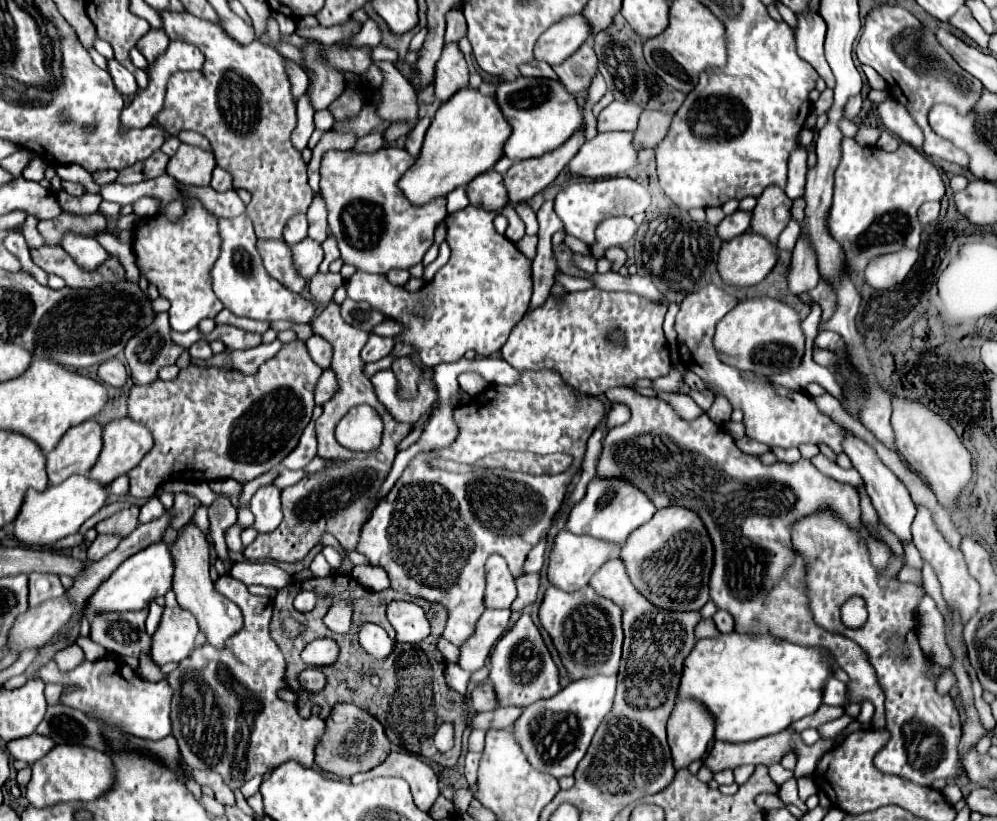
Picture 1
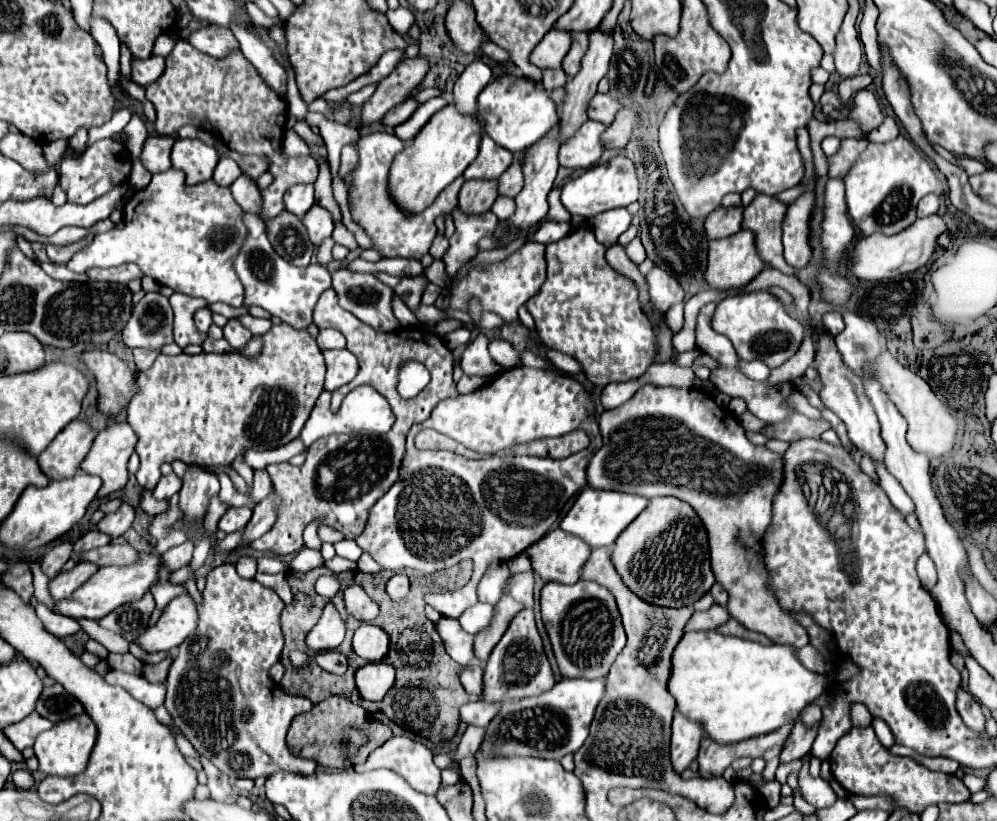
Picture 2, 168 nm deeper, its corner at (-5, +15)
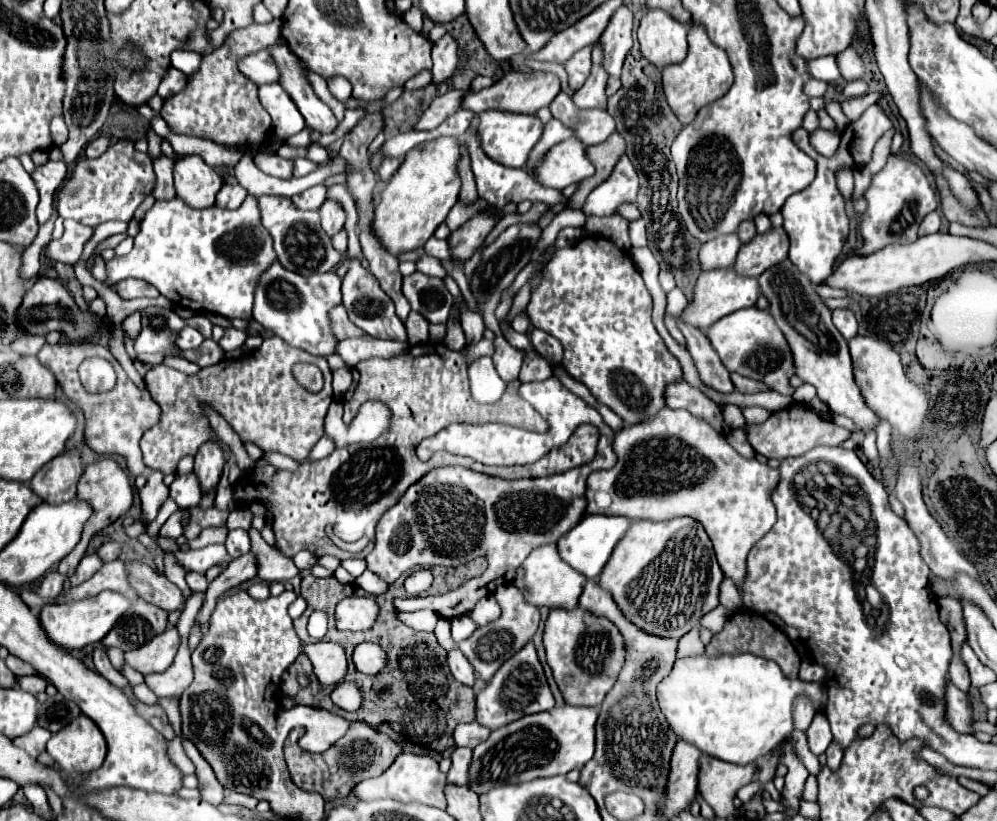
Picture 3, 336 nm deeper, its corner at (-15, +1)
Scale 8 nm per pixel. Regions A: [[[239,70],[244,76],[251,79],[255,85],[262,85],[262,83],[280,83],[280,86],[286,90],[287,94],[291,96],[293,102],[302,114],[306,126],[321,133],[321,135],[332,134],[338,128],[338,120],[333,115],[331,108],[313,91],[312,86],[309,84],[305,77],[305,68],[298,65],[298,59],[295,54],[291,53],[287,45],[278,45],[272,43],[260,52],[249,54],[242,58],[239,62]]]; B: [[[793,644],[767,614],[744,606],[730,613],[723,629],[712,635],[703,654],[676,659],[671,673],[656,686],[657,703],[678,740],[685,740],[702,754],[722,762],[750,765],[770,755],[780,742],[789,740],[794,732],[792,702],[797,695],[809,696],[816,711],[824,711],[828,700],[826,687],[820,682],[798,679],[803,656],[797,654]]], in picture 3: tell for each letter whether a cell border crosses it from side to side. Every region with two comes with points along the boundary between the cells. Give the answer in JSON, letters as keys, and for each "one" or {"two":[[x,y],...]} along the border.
{"A":{"two":[[266,49],[278,67],[280,82]]},"B":{"two":[[704,653],[710,656],[743,652],[754,653],[774,661],[786,677],[797,679]]}}

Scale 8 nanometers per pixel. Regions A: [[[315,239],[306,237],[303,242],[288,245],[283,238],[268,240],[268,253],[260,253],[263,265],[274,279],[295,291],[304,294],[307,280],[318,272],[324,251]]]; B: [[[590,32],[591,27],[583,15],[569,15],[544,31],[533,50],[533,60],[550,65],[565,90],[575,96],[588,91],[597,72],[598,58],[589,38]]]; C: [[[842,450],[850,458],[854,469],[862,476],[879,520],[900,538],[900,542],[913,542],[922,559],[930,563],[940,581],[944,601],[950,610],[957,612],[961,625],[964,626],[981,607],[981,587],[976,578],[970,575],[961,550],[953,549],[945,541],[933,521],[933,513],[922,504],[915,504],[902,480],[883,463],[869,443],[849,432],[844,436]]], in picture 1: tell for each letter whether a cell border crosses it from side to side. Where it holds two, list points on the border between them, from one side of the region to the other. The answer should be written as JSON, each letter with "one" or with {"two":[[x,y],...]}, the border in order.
{"A":{"two":[[291,245],[290,250],[294,265],[299,274],[306,280]]},"B":{"two":[[589,41],[585,41],[566,59],[553,68]]},"C":{"two":[[917,504],[910,526],[910,538],[912,541]]}}

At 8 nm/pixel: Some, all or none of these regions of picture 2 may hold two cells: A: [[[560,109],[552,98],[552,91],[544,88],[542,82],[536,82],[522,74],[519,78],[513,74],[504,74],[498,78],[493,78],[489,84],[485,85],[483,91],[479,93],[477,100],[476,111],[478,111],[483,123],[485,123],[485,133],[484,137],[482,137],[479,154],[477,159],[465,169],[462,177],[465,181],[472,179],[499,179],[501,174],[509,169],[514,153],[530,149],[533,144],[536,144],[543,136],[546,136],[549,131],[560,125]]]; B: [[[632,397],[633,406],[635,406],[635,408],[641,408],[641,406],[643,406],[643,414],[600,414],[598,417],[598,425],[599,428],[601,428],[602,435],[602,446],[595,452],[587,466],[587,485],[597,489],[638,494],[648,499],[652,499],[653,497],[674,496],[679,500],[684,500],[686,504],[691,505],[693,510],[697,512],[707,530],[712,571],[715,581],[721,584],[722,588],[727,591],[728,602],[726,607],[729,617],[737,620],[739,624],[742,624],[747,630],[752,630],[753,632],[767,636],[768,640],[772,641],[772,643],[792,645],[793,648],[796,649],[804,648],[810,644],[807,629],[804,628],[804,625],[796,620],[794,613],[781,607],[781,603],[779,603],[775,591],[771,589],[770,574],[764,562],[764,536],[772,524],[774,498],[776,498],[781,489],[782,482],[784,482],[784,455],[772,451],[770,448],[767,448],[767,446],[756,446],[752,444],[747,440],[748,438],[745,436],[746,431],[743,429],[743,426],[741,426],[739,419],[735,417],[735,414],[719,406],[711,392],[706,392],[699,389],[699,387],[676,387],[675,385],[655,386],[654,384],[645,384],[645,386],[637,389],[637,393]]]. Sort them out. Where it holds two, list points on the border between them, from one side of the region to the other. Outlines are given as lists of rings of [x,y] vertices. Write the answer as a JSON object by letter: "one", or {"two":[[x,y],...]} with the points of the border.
{"A":{"two":[[485,133],[500,146],[513,153]]},"B":"one"}

